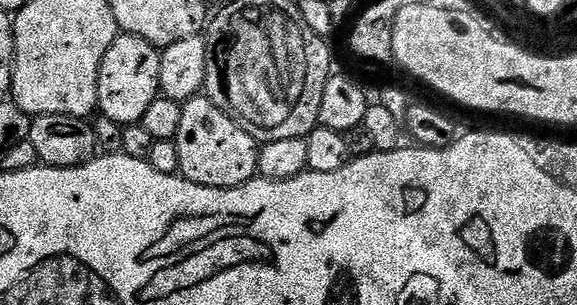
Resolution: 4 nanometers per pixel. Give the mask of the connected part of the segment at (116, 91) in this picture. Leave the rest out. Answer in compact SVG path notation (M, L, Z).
M121 32L110 43L110 51L102 59L102 67L98 75L99 112L103 116L114 119L119 125L141 124L143 116L149 110L160 91L160 55L161 50L151 45L138 35Z

